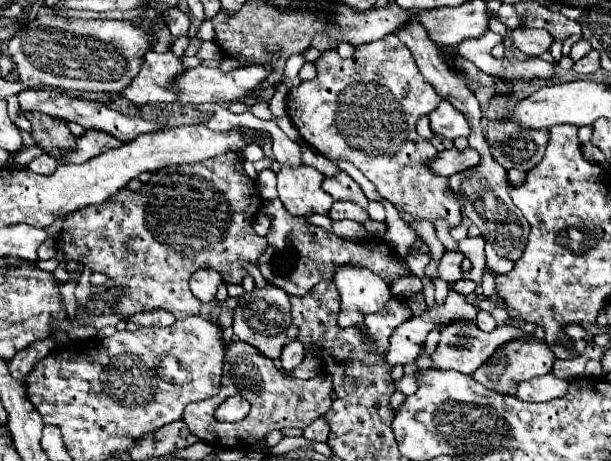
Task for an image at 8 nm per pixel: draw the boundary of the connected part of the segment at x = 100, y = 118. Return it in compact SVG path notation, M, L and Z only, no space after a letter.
M26 89L26 91L18 93L16 97L18 97L18 103L20 103L20 111L24 111L24 113L38 111L38 113L46 113L50 117L62 117L62 119L68 119L68 121L76 121L84 129L102 129L102 131L114 135L116 139L120 139L124 143L132 141L134 137L142 135L142 133L150 133L150 131L160 129L160 125L156 125L154 121L146 121L146 119L140 119L140 117L126 117L126 115L122 115L118 111L112 111L112 109L100 105L100 103L80 99L80 97L72 97L68 93L60 93L60 91L54 91L54 89L44 89L44 91Z

